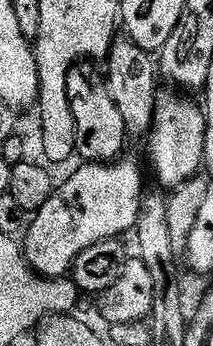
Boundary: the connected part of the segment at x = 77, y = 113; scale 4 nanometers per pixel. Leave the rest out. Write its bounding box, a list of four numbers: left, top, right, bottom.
[66,62,126,164]

